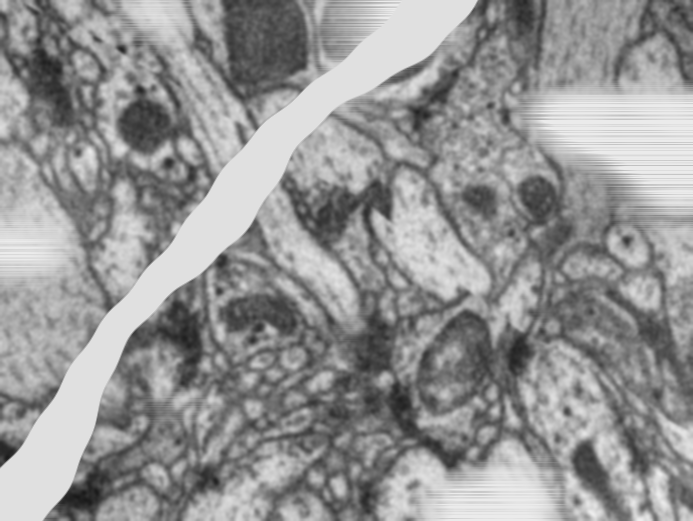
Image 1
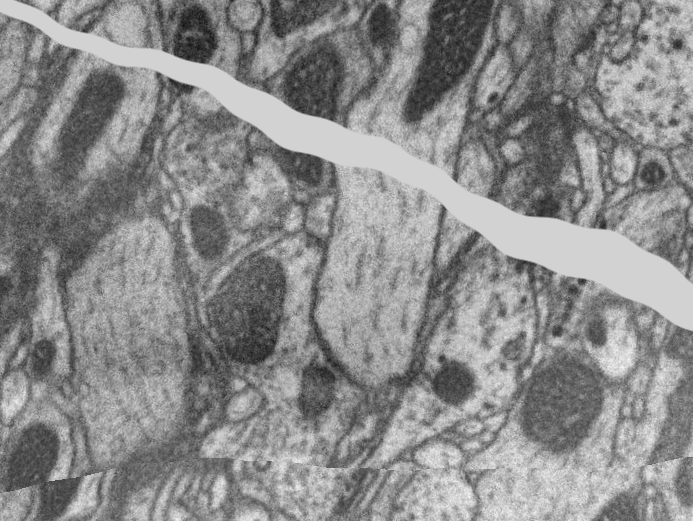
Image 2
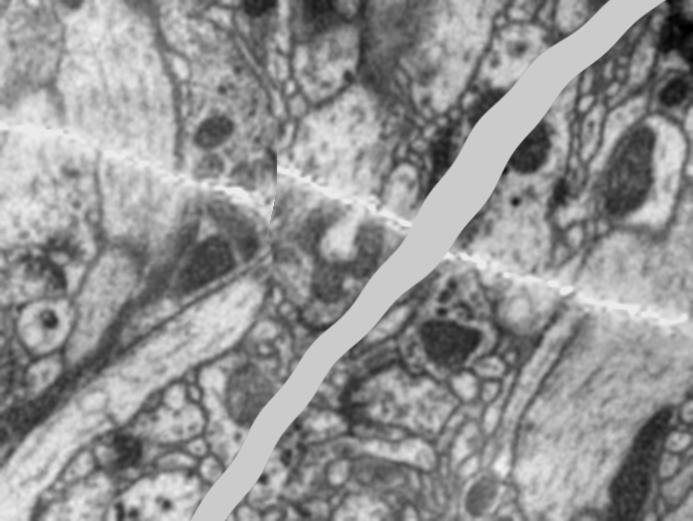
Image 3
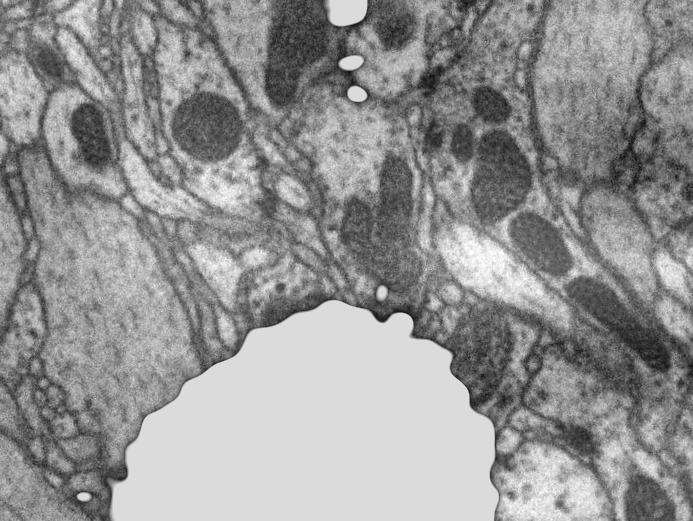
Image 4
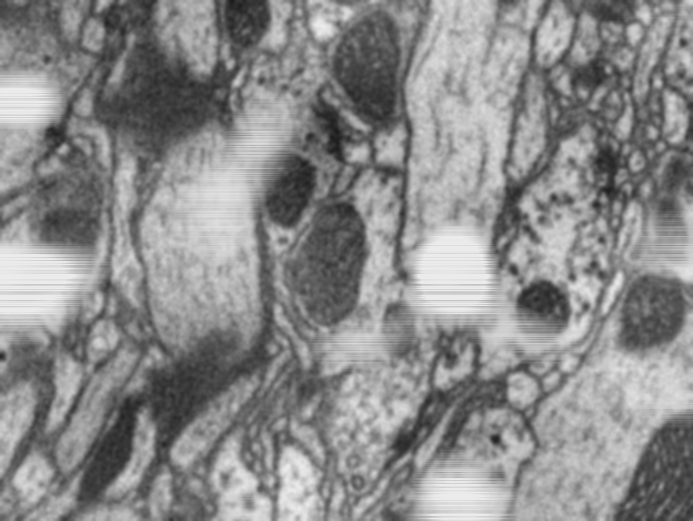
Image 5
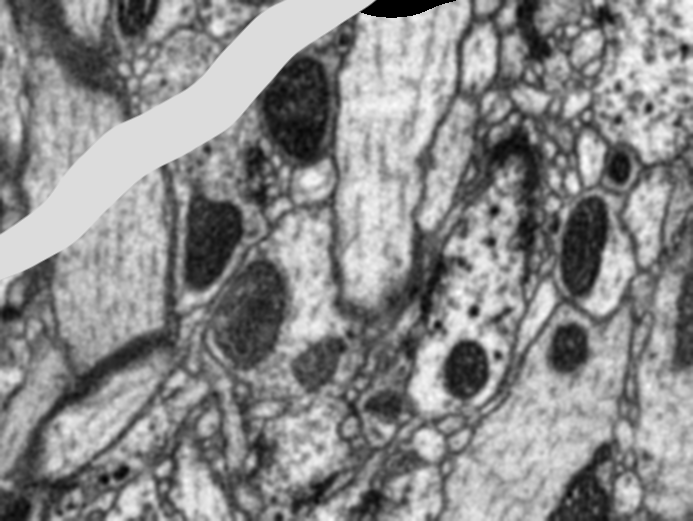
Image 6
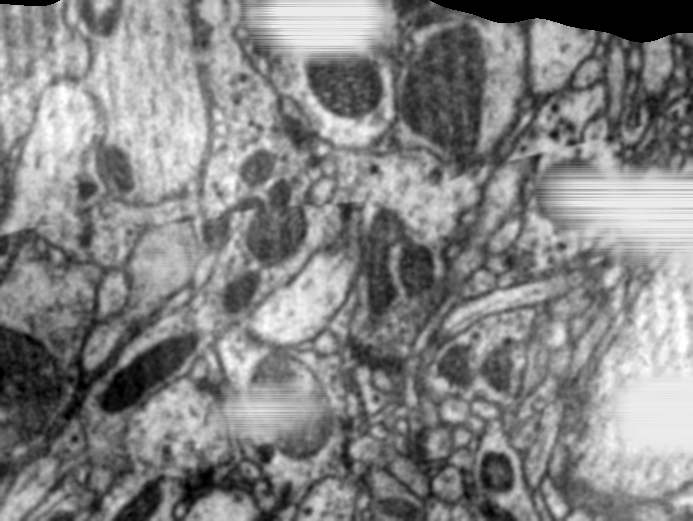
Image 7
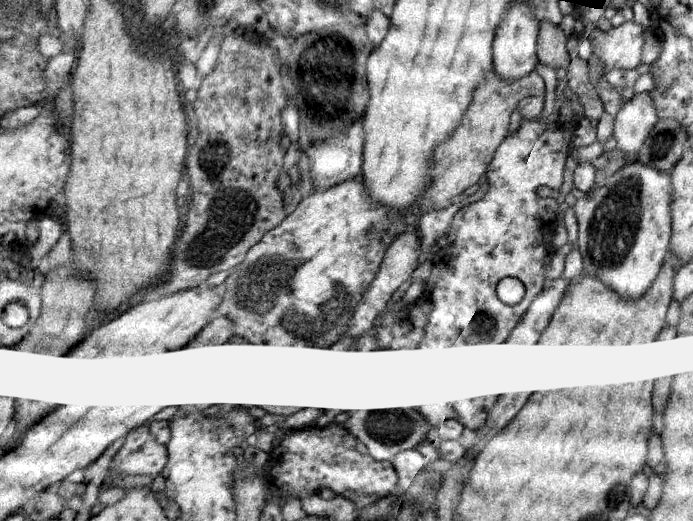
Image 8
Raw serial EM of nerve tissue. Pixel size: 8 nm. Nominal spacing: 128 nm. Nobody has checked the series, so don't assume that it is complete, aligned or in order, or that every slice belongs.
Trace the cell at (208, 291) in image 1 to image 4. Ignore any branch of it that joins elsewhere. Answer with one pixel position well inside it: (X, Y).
(286, 301)

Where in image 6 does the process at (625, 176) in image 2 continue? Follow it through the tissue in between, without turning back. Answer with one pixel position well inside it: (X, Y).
(592, 151)

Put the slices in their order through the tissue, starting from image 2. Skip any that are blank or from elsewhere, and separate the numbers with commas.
2, 5, 6, 8, 3, 4, 7, 1

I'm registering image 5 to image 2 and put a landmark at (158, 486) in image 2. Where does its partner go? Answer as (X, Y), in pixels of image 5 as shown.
(212, 444)

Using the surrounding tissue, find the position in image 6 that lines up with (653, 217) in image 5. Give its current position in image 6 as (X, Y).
(566, 272)

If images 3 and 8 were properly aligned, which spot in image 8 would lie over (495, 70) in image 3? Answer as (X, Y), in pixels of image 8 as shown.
(507, 149)

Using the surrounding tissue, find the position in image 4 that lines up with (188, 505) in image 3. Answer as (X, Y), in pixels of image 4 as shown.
(530, 480)

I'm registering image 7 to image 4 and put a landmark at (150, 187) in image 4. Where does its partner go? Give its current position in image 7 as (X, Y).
(624, 258)

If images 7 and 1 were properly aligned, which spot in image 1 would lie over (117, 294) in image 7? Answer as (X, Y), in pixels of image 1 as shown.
(633, 266)

